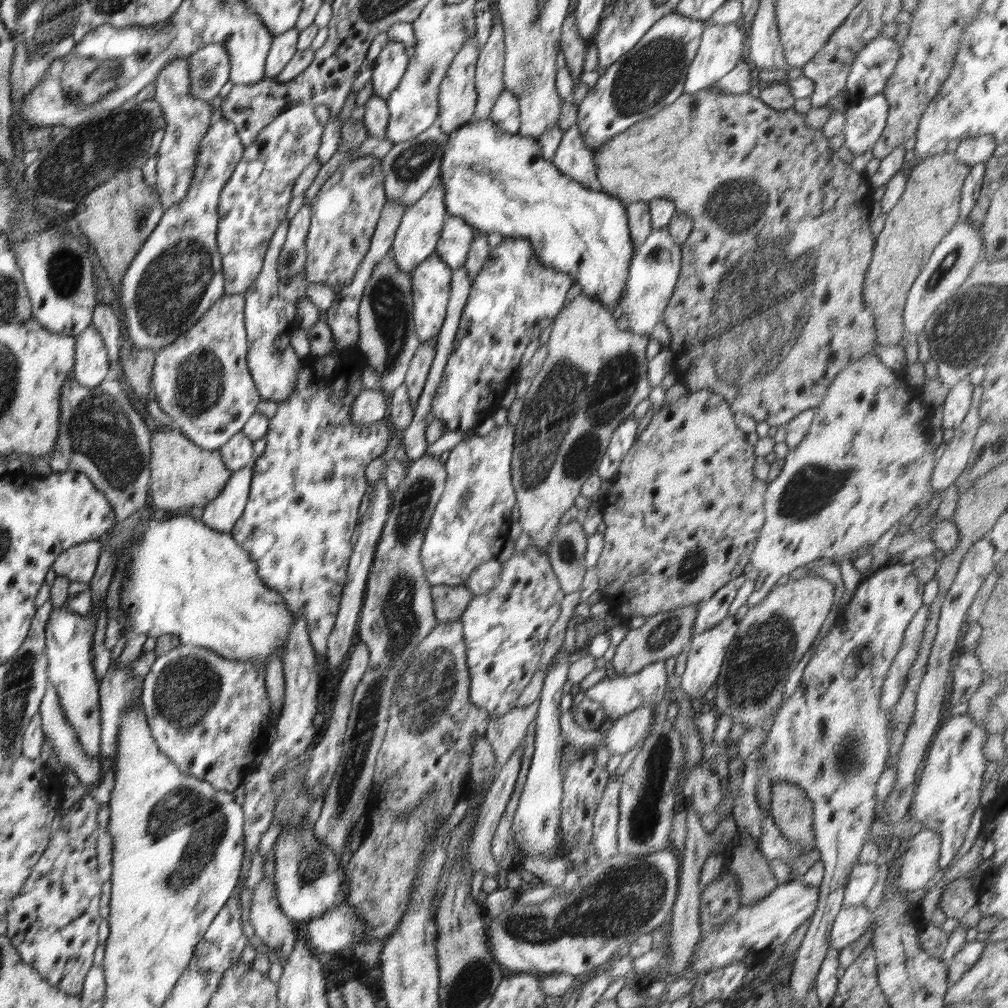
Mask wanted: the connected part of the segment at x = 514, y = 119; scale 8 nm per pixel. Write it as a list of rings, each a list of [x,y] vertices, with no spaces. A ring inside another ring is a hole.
[[[504,88],[495,102],[490,119],[497,130],[502,134],[518,135],[520,127],[518,99]]]

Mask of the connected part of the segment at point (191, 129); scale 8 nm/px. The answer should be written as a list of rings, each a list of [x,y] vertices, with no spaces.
[[[189,57],[175,58],[171,60],[163,71],[157,76],[156,95],[154,99],[162,108],[166,128],[164,137],[159,147],[159,163],[156,170],[156,192],[163,204],[164,210],[181,202],[194,182],[194,168],[197,167],[198,148],[202,144],[202,138],[210,130],[210,126],[217,116],[214,115],[210,100],[198,100],[189,91]]]

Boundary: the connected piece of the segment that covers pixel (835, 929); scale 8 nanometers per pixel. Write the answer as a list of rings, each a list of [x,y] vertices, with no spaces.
[[[864,905],[843,906],[830,931],[829,948],[842,950],[856,942],[871,926],[872,913]]]

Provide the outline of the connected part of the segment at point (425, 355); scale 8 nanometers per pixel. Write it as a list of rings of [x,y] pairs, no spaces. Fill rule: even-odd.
[[[437,336],[422,342],[410,361],[404,385],[407,387],[408,398],[414,407],[417,405],[426,384],[427,376],[436,354],[436,343]]]

